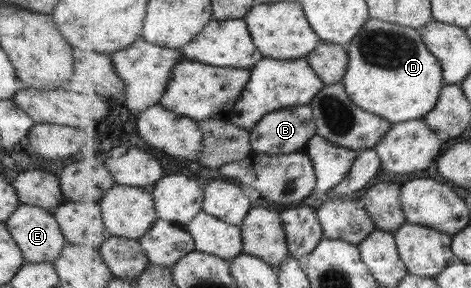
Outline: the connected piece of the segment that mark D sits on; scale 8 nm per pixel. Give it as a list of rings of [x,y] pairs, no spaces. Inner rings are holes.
[[[370,18],[347,50],[350,63],[343,84],[350,98],[365,111],[375,112],[375,115],[381,115],[383,119],[395,124],[424,118],[438,105],[442,88],[445,86],[442,64],[426,46],[419,31],[415,31],[413,27]]]

